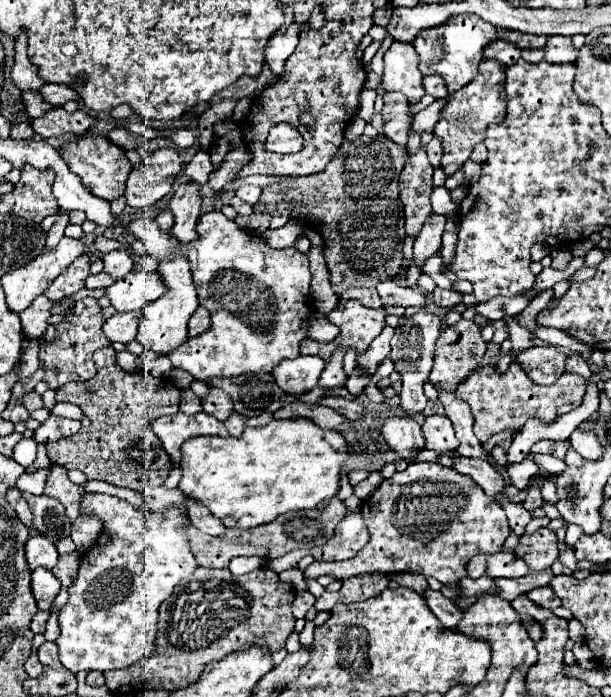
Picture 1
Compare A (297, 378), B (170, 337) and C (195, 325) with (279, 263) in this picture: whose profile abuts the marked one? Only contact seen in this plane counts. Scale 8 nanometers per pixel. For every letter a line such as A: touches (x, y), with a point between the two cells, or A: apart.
A: touches (284, 359)
B: touches (191, 275)
C: touches (209, 319)

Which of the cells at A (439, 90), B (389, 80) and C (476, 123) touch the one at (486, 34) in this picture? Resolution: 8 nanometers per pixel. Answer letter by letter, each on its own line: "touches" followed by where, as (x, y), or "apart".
A: touches (442, 80)
B: touches (418, 59)
C: touches (471, 80)

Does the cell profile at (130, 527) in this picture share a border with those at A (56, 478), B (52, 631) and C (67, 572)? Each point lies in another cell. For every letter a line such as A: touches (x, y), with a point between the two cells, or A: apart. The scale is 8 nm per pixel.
A: touches (78, 503)
B: touches (58, 624)
C: touches (77, 571)

